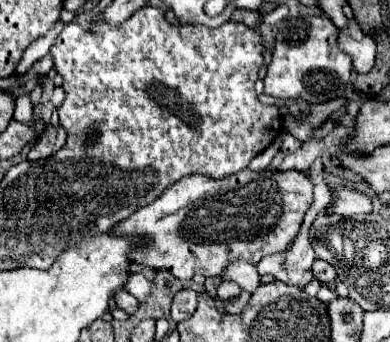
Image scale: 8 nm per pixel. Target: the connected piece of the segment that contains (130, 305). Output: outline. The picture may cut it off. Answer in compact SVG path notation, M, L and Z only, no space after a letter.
M117 291L115 295L115 303L119 309L123 309L125 313L133 315L139 309L139 301L129 293L129 291Z

